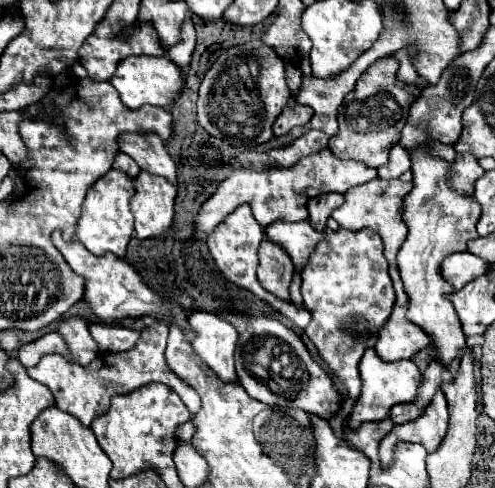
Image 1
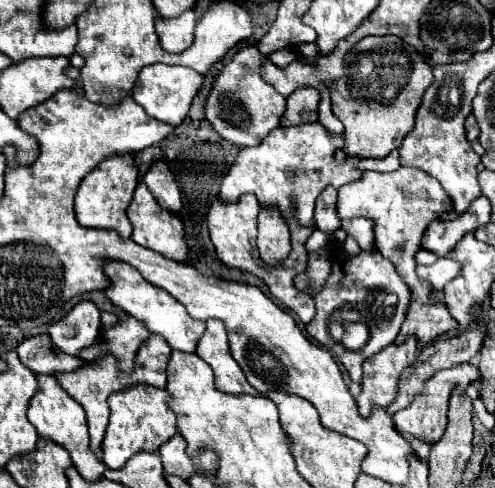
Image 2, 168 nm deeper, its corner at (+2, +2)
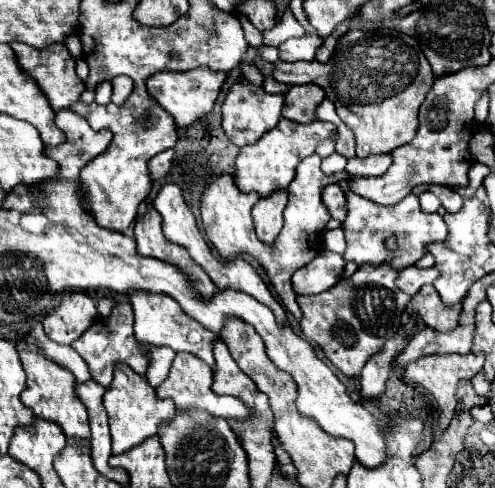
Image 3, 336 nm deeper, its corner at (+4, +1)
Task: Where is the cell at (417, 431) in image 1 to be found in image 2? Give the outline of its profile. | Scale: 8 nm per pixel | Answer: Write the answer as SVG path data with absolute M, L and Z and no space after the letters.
M463 363L463 365L457 365L453 369L445 369L445 371L437 371L431 381L425 383L425 389L419 397L415 397L413 405L409 405L407 409L403 409L401 413L395 413L393 421L395 421L395 429L403 435L403 433L409 433L413 435L415 439L421 439L421 441L427 441L427 443L435 443L441 439L445 427L447 427L447 403L449 403L449 395L451 395L451 389L455 385L461 385L461 387L467 387L473 379L477 379L479 373L473 365L469 363Z

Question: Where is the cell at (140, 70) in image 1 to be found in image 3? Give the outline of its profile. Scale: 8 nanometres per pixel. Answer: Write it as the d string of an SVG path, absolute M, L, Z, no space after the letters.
M207 66L191 70L191 72L161 72L147 80L149 94L175 118L179 128L193 124L195 120L207 116L213 110L213 104L223 88L227 72L215 72Z

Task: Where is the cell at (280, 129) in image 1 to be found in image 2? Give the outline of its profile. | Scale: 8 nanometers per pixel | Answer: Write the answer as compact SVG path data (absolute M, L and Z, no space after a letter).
M307 87L297 89L287 97L287 109L281 117L283 127L299 125L299 123L315 123L317 121L317 103L319 103L319 91Z

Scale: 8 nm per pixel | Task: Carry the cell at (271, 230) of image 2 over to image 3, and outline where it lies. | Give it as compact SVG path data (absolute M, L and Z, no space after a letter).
M277 190L277 194L269 194L259 198L253 206L253 224L257 236L263 242L275 242L277 234L283 228L283 210L287 206L287 190Z

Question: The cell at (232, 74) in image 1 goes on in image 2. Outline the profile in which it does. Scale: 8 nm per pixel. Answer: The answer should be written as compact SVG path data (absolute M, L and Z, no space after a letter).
M245 45L233 59L217 71L209 97L205 101L205 119L227 141L251 147L259 145L275 127L285 111L285 99L261 77L261 53L255 45Z

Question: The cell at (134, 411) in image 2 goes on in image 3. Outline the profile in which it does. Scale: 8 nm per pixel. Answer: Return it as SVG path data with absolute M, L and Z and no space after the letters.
M117 366L115 378L103 396L103 404L109 416L111 438L113 438L113 454L123 454L129 448L141 444L145 438L157 434L159 424L169 422L175 414L173 400L157 398L155 388L149 386L145 376L129 370L129 366Z

